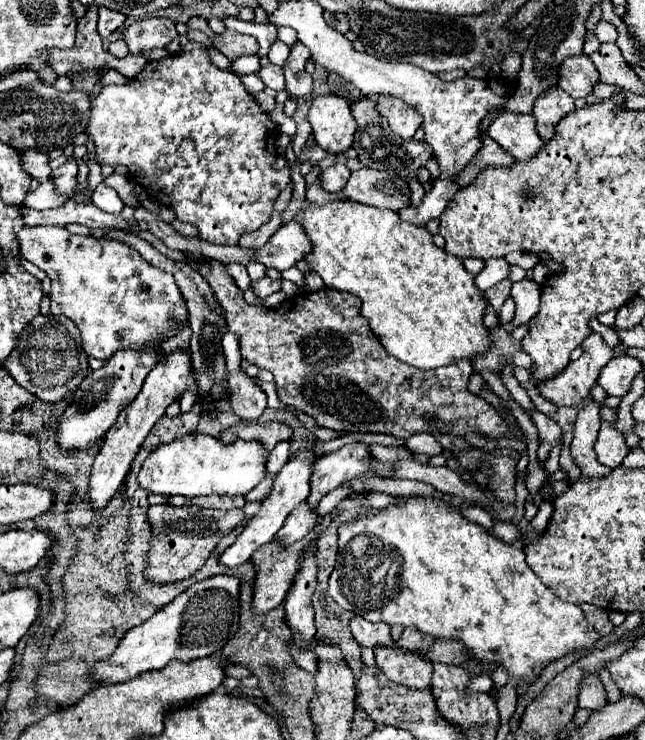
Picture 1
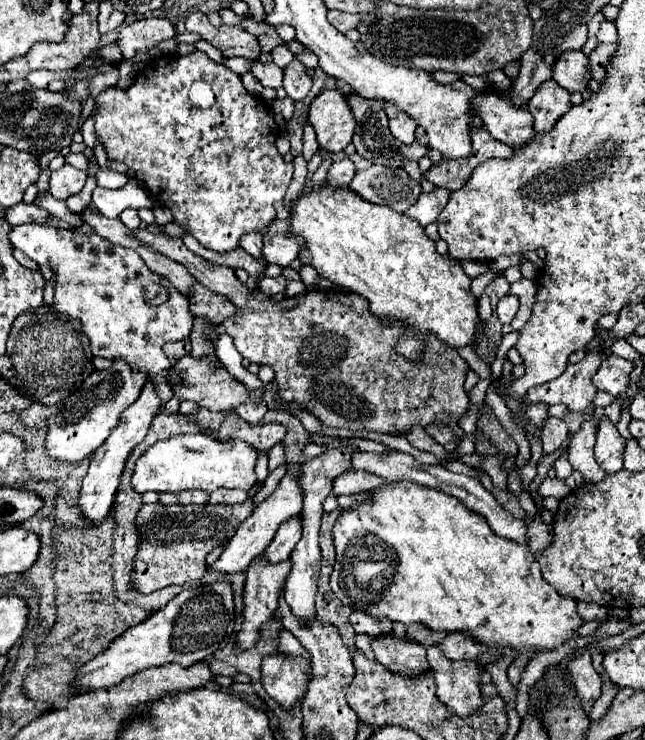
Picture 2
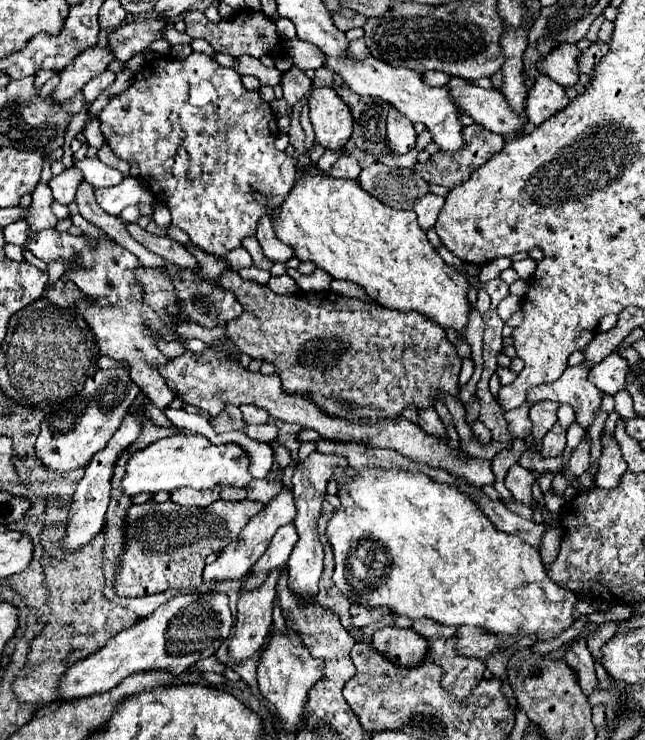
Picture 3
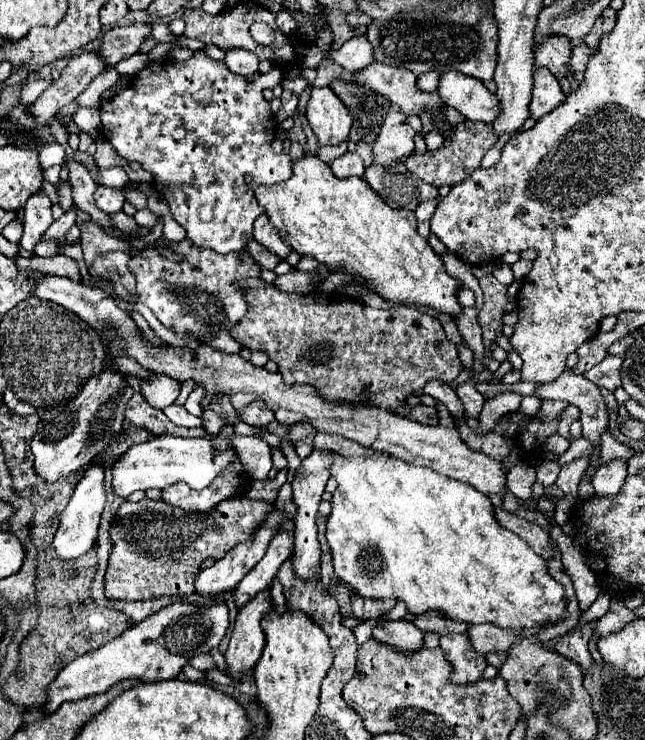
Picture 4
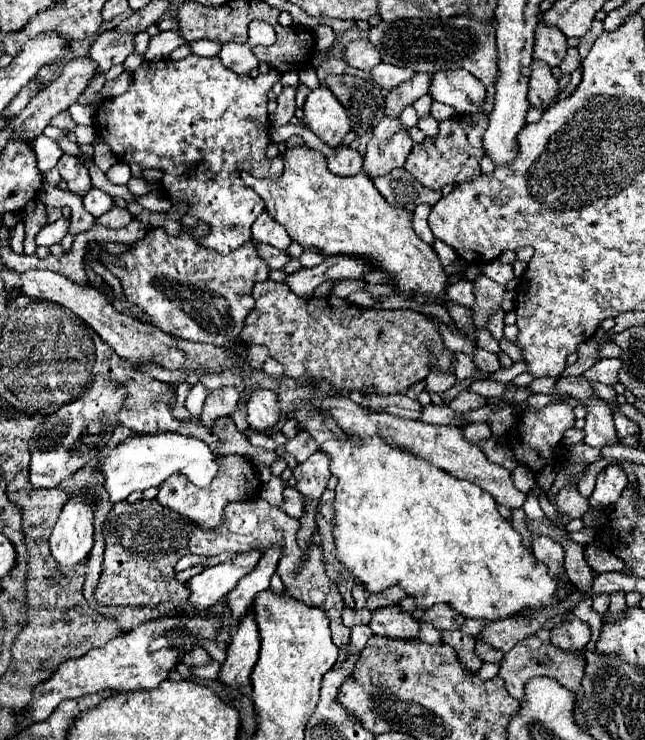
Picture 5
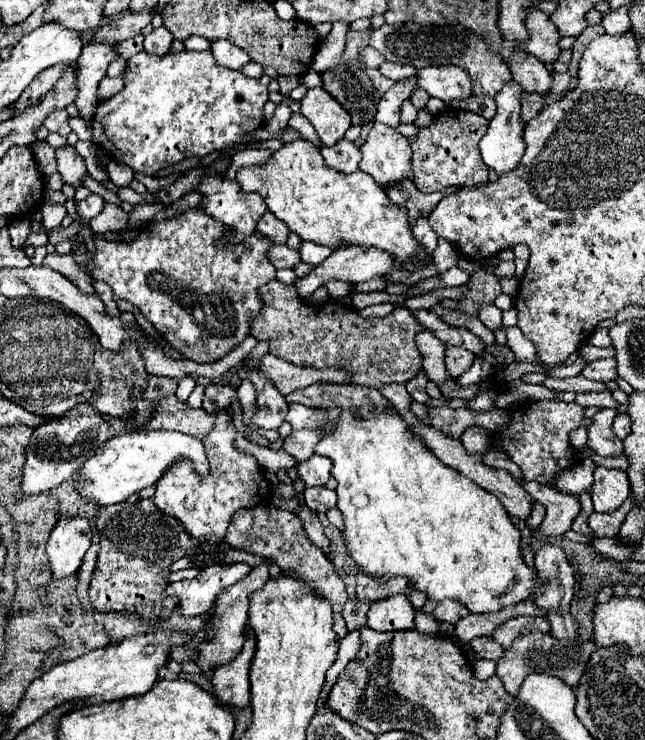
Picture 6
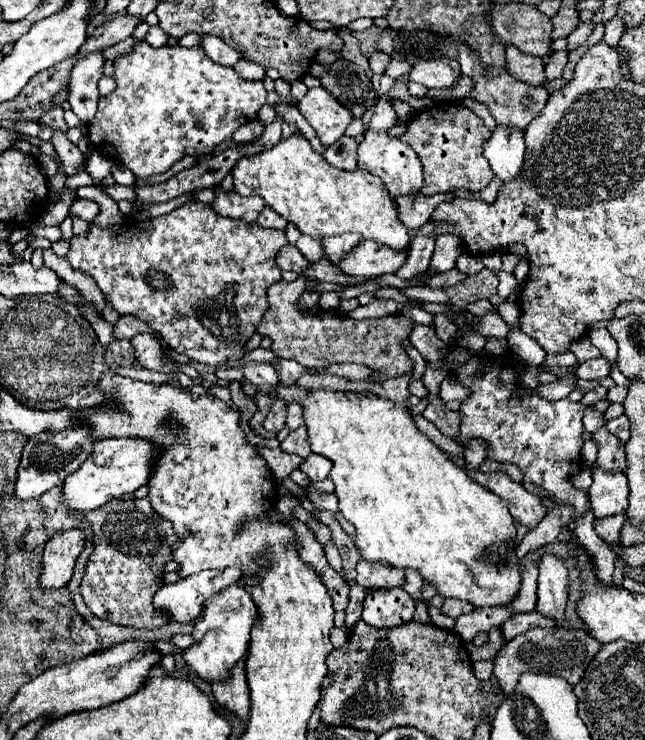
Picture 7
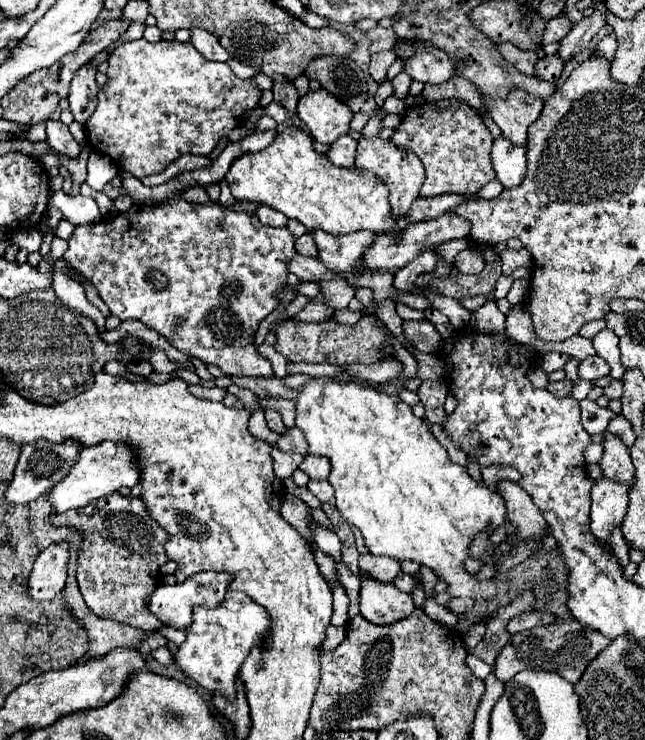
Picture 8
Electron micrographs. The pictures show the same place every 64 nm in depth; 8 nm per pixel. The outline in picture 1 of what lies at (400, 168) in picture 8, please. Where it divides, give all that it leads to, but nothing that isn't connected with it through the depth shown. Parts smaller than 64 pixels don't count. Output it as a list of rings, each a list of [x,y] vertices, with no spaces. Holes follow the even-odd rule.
[[[388,96],[378,98],[376,108],[388,120],[392,132],[404,140],[410,140],[414,132],[422,126],[420,114],[416,114],[412,106],[408,106],[406,102],[400,102],[398,98],[388,98]]]

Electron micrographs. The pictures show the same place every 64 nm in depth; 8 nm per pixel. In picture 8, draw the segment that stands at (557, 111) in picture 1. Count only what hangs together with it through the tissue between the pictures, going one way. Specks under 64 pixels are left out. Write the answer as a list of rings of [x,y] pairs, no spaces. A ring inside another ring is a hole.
[[[510,42],[498,44],[498,50],[500,50],[502,56],[504,56],[508,62],[512,62],[522,74],[526,74],[526,76],[536,76],[536,74],[534,74],[534,66],[536,66],[536,62],[540,60],[536,52],[520,50],[520,48],[516,48],[514,44],[510,44]]]

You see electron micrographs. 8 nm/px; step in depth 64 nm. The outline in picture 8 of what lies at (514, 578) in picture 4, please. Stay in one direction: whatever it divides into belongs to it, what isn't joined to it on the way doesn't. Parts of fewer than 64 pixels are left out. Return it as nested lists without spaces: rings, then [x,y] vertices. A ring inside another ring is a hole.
[[[310,378],[296,400],[296,426],[308,440],[308,454],[326,456],[332,464],[328,482],[336,490],[336,508],[342,518],[354,524],[364,538],[364,546],[374,556],[390,556],[398,562],[412,560],[420,566],[428,566],[438,580],[448,584],[450,596],[492,600],[498,594],[506,594],[510,583],[505,574],[495,576],[498,581],[478,578],[468,574],[464,562],[468,558],[470,542],[480,532],[494,532],[498,526],[508,524],[506,502],[500,494],[488,486],[474,482],[466,474],[464,466],[454,464],[448,452],[428,432],[424,420],[416,418],[408,404],[402,404],[398,396],[388,396],[378,390],[368,390],[358,384],[342,384],[334,378]]]

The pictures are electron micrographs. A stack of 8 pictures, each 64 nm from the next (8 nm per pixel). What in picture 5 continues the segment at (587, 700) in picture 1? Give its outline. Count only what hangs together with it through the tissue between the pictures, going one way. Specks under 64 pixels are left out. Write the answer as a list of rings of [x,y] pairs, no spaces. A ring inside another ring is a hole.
[[[562,622],[560,626],[552,628],[550,642],[556,648],[566,652],[576,652],[584,656],[584,646],[590,640],[590,624],[584,622]]]

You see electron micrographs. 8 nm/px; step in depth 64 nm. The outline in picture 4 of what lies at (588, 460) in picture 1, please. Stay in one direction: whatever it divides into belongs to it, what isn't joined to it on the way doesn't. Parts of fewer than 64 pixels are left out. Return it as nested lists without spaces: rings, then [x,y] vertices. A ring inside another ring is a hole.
[[[580,456],[576,460],[572,460],[570,464],[562,466],[560,474],[558,474],[558,488],[564,492],[564,494],[574,494],[578,492],[578,482],[582,478],[582,474],[586,472],[588,468],[588,456]]]

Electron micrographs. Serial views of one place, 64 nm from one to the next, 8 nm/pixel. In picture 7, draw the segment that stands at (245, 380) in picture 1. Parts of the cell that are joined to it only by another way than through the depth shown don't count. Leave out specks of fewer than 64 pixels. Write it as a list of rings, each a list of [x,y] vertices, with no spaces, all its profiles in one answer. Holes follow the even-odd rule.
[[[186,202],[184,206],[176,208],[174,212],[170,214],[164,214],[164,216],[158,216],[158,218],[150,218],[150,220],[130,220],[122,226],[116,226],[116,228],[108,228],[108,230],[102,230],[98,226],[90,226],[90,232],[88,236],[74,236],[70,240],[70,252],[68,252],[68,262],[72,264],[72,268],[76,270],[82,270],[84,274],[92,276],[96,280],[96,284],[100,286],[100,290],[104,292],[104,296],[110,300],[112,298],[112,308],[118,312],[118,314],[132,314],[132,316],[138,316],[140,320],[144,320],[152,330],[160,332],[162,338],[168,342],[168,346],[172,346],[176,352],[182,352],[186,354],[190,360],[194,362],[202,362],[202,364],[210,364],[210,366],[224,366],[226,368],[234,368],[234,366],[242,366],[244,370],[244,378],[250,380],[260,392],[264,394],[272,394],[274,388],[278,386],[278,374],[276,370],[268,364],[268,362],[250,362],[250,364],[244,364],[244,344],[248,342],[248,338],[254,334],[256,330],[256,324],[262,320],[264,312],[268,310],[268,300],[266,300],[266,288],[274,282],[280,282],[280,268],[276,266],[274,258],[276,258],[276,252],[286,246],[286,234],[284,232],[276,232],[276,230],[262,230],[258,224],[246,224],[240,222],[240,220],[232,220],[232,218],[222,218],[218,216],[208,204],[200,204],[200,202]],[[274,398],[272,406],[270,406],[270,412],[266,414],[262,426],[270,432],[280,432],[284,422],[286,422],[286,402],[280,400],[280,398]]]

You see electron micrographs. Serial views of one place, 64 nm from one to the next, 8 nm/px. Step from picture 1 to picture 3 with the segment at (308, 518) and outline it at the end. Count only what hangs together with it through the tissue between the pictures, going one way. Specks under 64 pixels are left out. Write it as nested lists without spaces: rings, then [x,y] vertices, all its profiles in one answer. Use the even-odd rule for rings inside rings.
[[[292,522],[282,526],[274,534],[274,538],[272,538],[268,550],[264,552],[264,556],[254,564],[250,576],[242,584],[242,590],[252,590],[252,588],[260,586],[264,582],[264,578],[270,574],[270,570],[284,566],[288,562],[290,552],[292,552],[296,542],[298,542],[298,534],[296,534],[296,528],[292,526]]]

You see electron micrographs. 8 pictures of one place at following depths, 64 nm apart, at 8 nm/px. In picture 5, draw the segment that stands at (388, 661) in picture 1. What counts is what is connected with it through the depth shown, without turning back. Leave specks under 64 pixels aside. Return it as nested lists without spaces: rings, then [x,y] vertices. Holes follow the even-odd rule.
[[[388,606],[372,612],[372,620],[368,624],[376,636],[386,636],[394,640],[416,640],[420,626],[410,614],[400,612],[400,606]]]

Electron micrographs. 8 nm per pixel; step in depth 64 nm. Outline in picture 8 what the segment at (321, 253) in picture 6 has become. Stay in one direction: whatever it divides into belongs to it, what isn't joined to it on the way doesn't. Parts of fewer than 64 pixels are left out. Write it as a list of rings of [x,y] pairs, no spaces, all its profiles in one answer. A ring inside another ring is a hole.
[[[304,234],[300,238],[296,238],[296,252],[304,254],[304,256],[318,256],[318,248],[316,242],[310,238],[310,234]]]

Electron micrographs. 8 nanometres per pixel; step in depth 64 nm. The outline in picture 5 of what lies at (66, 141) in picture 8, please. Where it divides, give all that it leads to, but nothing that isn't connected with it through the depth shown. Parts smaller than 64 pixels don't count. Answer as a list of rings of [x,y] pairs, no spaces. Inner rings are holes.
[[[64,154],[56,166],[62,174],[62,178],[66,180],[68,184],[68,190],[72,194],[78,194],[80,198],[84,198],[84,194],[88,194],[88,190],[92,190],[92,182],[90,182],[90,174],[86,170],[86,166],[74,158],[74,156],[68,156]]]

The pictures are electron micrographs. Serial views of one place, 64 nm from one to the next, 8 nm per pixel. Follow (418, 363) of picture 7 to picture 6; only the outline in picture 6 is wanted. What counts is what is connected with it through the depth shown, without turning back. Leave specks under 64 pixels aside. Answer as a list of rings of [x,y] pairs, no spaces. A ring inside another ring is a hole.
[[[421,368],[418,374],[416,374],[416,376],[409,380],[405,385],[407,391],[411,395],[416,389],[425,389],[427,382],[428,378],[426,373],[424,372],[424,369]]]

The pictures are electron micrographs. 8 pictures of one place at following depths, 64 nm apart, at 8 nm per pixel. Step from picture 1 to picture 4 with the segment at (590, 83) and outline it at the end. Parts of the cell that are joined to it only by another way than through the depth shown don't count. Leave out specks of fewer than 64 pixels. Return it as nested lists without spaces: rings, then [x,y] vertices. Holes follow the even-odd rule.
[[[552,36],[552,38],[548,38],[544,42],[544,46],[536,48],[536,52],[534,52],[534,56],[536,56],[534,64],[538,68],[548,68],[556,78],[570,78],[572,76],[572,70],[568,70],[568,58],[570,58],[570,54],[572,54],[570,40],[564,38],[564,36]]]

